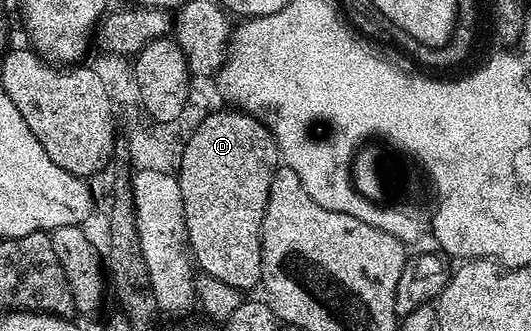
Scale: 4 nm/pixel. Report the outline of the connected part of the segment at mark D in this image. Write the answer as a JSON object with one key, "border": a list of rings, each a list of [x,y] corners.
{"border":[[[238,108],[212,109],[184,145],[177,171],[181,200],[185,208],[187,245],[194,265],[206,277],[221,280],[229,288],[248,292],[260,285],[261,224],[265,220],[265,204],[269,204],[269,188],[275,171],[281,165],[279,146],[271,130],[262,122]]]}

